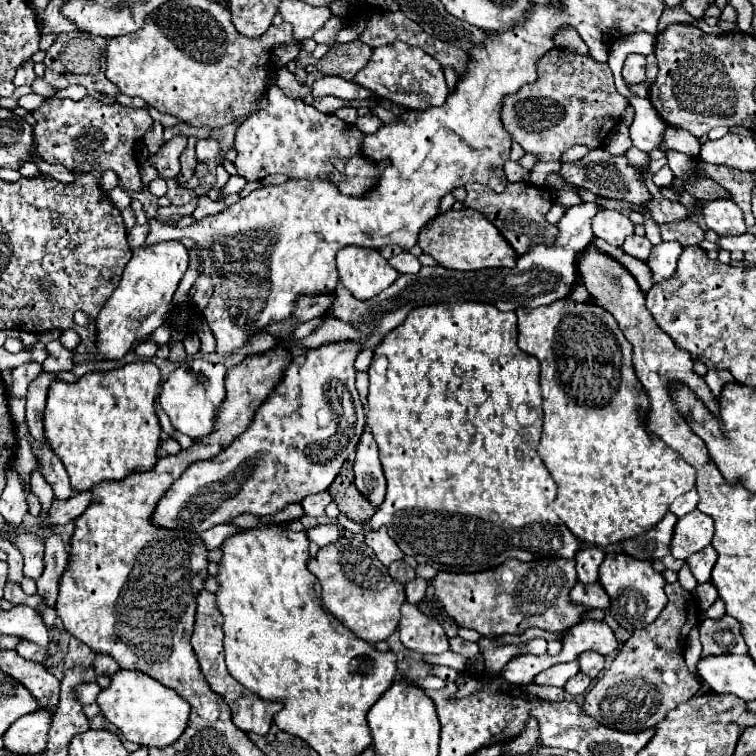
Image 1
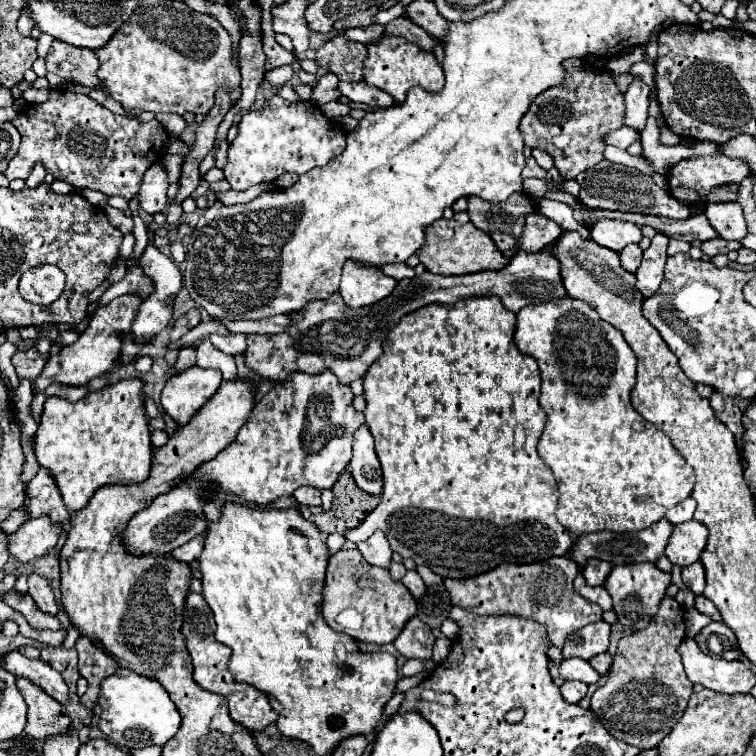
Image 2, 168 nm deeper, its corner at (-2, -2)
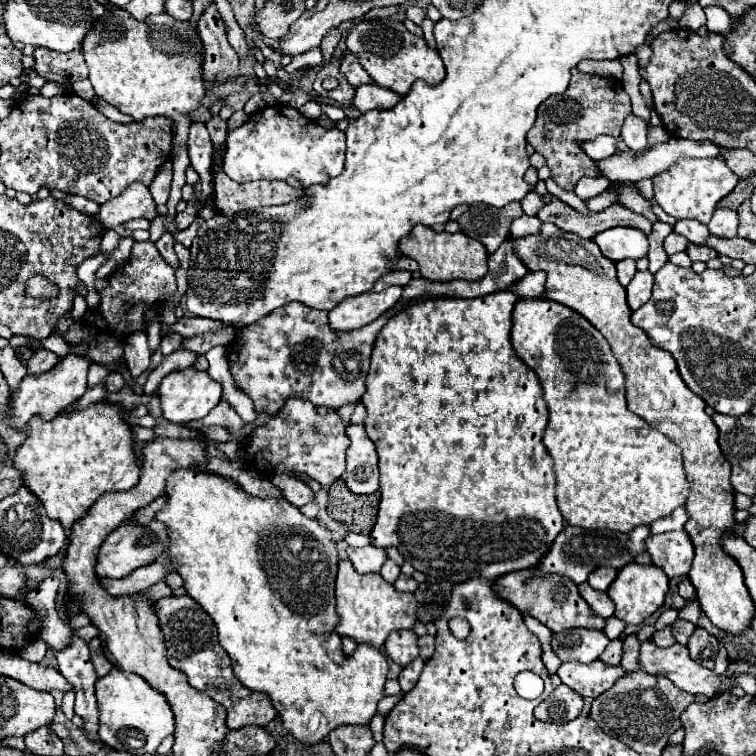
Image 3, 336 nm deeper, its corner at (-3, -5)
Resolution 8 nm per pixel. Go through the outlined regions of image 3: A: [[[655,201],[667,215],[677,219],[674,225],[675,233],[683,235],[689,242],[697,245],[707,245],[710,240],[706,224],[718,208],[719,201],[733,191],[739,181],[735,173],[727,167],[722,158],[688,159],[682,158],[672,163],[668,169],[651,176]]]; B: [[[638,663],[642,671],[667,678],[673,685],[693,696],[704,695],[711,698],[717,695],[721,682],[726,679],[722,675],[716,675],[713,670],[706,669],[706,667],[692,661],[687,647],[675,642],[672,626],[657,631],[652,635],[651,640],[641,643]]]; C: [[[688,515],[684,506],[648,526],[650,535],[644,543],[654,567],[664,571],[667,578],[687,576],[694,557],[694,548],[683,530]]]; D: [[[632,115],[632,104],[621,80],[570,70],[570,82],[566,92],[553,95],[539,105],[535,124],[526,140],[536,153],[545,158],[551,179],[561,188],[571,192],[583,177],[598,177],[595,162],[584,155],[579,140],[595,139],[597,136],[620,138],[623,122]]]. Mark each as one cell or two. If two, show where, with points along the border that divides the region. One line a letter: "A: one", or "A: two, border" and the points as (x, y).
A: two, border (677, 220), (688, 218), (705, 224)
B: two, border (651, 639), (659, 647), (666, 647), (675, 643)
C: two, border (682, 530), (676, 529), (650, 534)
D: one

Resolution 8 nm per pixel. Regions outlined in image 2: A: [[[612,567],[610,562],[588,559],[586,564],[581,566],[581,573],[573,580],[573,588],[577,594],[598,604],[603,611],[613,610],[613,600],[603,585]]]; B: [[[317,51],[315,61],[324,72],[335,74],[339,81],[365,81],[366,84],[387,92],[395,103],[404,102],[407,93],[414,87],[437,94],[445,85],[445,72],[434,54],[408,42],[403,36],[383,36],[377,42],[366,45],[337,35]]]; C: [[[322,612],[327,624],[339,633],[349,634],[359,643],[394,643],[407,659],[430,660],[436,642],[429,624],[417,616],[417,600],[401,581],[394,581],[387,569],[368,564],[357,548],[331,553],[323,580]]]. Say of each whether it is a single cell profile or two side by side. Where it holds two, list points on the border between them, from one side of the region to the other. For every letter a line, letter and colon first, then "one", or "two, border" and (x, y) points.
A: two, border (581, 572), (583, 579), (589, 585), (602, 585)
B: two, border (367, 45), (367, 56), (362, 65), (363, 80)
C: two, border (416, 615), (403, 626), (393, 642)

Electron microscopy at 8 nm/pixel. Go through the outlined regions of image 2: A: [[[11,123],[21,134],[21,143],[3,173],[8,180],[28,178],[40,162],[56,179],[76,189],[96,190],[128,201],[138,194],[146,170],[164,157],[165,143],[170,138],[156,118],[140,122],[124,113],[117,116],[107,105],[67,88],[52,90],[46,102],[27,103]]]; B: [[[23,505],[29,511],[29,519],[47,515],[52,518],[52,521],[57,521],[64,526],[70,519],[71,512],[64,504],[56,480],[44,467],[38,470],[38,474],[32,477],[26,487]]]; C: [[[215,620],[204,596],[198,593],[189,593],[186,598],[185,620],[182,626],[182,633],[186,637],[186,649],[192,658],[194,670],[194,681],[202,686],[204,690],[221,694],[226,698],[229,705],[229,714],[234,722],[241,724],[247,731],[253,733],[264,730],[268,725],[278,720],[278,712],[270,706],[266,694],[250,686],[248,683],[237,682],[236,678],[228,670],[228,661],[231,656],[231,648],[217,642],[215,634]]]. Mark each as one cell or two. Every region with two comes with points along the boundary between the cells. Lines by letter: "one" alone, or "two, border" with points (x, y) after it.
A: one
B: one
C: one

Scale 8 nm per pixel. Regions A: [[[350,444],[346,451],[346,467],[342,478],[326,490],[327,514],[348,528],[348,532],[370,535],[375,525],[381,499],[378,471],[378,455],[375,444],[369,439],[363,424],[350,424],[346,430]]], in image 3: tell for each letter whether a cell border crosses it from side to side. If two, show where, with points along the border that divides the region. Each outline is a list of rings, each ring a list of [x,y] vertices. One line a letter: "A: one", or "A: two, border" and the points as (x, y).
A: two, border (342, 478), (341, 480), (347, 488), (356, 494), (368, 494), (377, 489), (379, 490)

